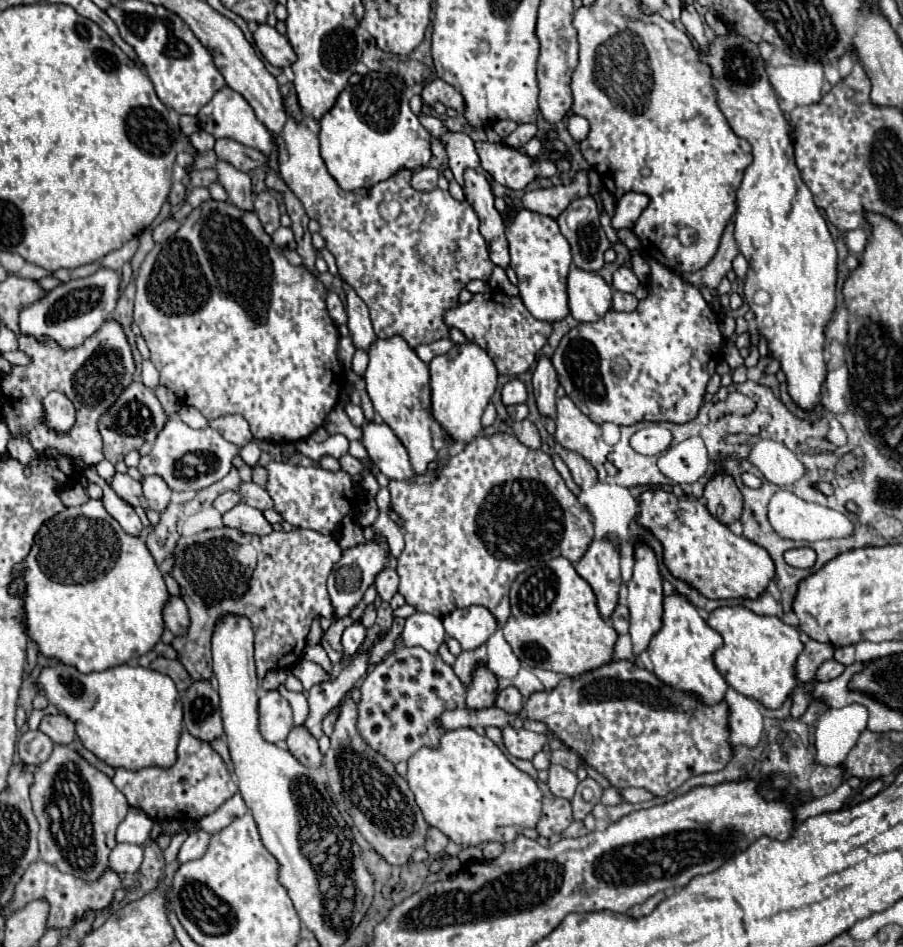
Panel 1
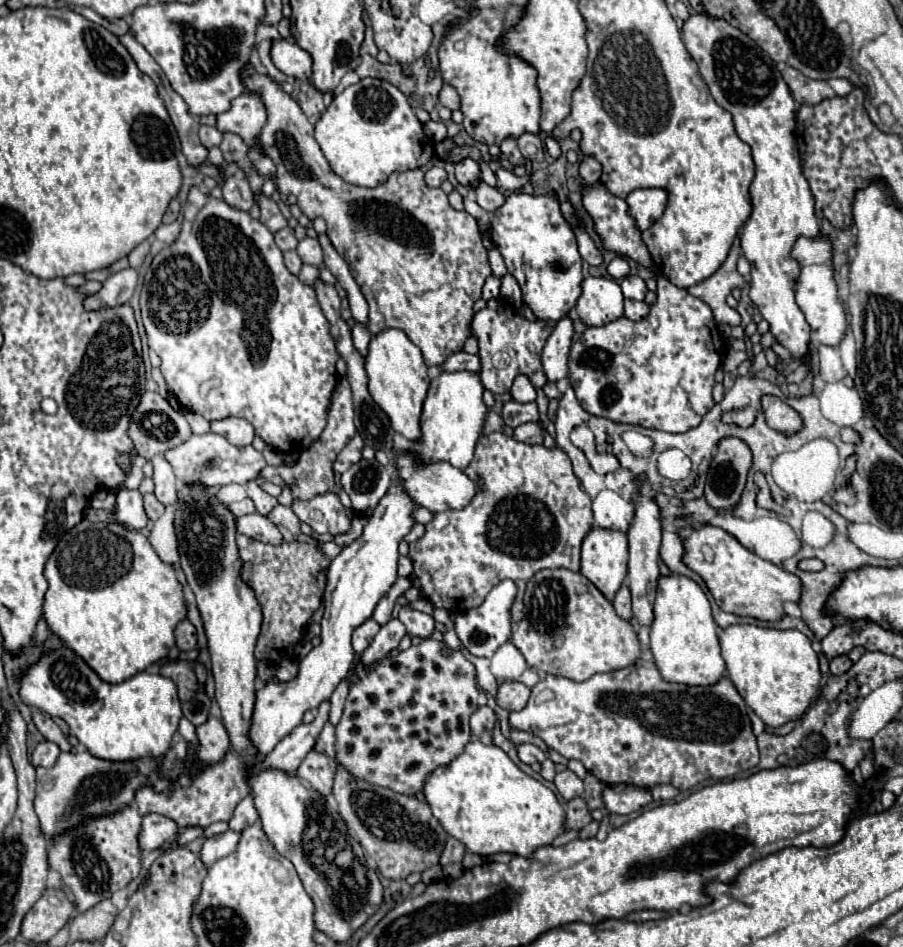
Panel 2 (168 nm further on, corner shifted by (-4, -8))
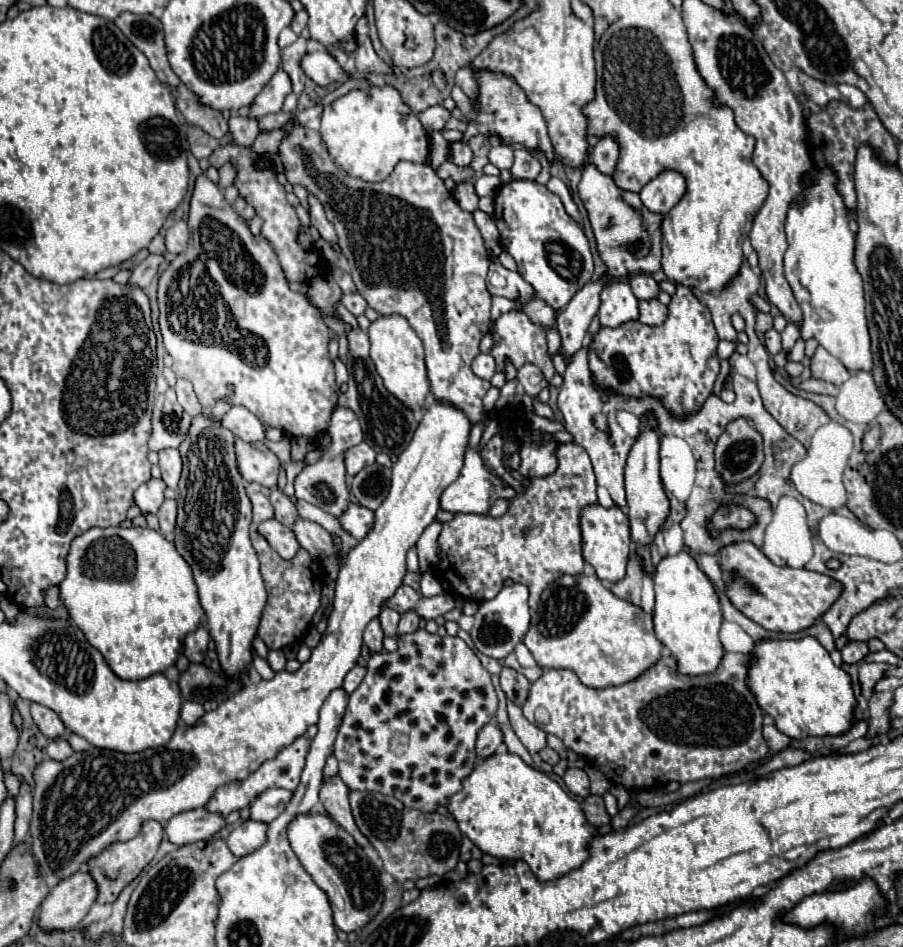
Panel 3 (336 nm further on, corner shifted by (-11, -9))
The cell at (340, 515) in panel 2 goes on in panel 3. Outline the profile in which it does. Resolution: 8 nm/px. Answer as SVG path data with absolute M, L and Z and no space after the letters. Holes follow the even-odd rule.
M348 505L348 509L340 517L340 523L350 535L354 535L358 541L362 541L374 525L374 511L366 509L362 505Z

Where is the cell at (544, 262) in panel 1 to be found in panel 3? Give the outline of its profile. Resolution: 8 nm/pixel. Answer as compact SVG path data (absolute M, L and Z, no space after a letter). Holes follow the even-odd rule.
M510 181L494 199L494 221L504 249L516 259L518 273L550 307L560 311L592 277L592 253L582 227L566 213L558 195L536 181Z

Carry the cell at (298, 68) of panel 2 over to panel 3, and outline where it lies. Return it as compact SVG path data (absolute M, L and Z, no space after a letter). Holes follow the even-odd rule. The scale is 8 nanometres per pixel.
M324 49L306 53L306 59L302 59L302 69L306 75L316 83L316 85L332 85L332 83L342 83L350 75L340 67L340 63Z

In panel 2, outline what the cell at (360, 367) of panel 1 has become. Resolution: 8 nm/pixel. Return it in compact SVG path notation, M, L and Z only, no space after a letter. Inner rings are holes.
M355 324L355 328L353 328L353 344L355 344L355 348L359 350L359 354L361 354L363 358L367 358L369 340L371 340L371 334L369 334L367 326L363 326L363 324Z

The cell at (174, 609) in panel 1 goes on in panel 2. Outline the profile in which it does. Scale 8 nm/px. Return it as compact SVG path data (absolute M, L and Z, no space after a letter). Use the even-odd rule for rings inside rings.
M187 618L177 624L175 638L177 638L179 650L195 650L195 646L197 646L197 630Z

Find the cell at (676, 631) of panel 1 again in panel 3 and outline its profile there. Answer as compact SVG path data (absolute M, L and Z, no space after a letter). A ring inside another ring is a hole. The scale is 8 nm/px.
M684 549L676 555L662 557L654 571L654 591L654 631L656 637L678 659L678 669L684 675L704 675L716 671L724 655L722 643L718 639L722 611L718 595L710 579L698 567L696 559Z

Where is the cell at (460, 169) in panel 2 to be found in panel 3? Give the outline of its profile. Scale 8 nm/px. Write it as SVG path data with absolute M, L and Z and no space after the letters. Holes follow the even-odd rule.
M454 141L452 145L450 145L450 159L456 163L456 165L470 165L470 161L472 161L472 151L470 151L470 147L466 145L466 143L462 143L462 141Z

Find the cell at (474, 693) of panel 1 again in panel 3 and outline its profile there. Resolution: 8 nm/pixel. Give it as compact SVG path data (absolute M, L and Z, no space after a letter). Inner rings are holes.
M488 723L486 727L482 727L482 731L478 733L478 741L476 741L476 755L478 759L486 759L490 755L496 753L496 749L502 743L502 731L498 729L498 725Z

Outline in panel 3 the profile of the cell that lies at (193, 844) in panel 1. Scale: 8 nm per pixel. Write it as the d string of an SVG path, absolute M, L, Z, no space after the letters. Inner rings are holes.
M248 819L228 835L226 843L236 857L244 857L266 843L266 829L268 829L268 823Z

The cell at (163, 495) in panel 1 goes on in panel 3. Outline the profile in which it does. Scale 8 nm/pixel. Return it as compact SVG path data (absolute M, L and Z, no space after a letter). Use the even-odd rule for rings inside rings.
M162 449L160 453L160 469L162 469L162 479L168 487L176 489L178 479L180 479L180 471L182 471L182 459L178 449Z

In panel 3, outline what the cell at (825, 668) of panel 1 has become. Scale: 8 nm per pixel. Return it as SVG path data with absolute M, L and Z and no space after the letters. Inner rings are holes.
M848 641L844 649L840 651L844 663L858 663L868 655L868 643L866 641Z

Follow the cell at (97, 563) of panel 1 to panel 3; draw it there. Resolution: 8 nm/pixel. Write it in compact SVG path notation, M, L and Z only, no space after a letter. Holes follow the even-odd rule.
M94 527L72 541L68 575L60 583L60 595L72 621L84 631L90 645L102 651L110 669L120 679L146 679L176 663L184 635L198 629L204 609L198 601L192 569L160 531L150 527Z

